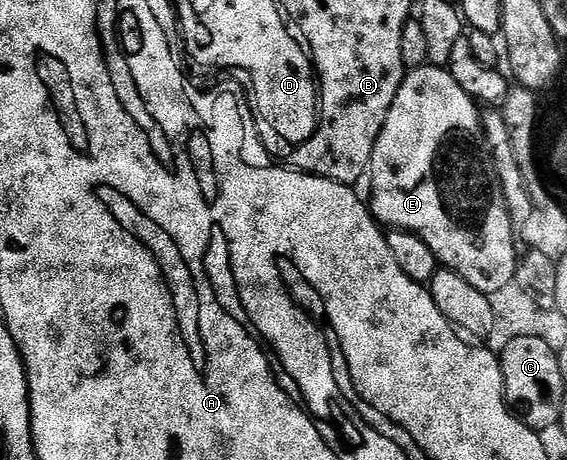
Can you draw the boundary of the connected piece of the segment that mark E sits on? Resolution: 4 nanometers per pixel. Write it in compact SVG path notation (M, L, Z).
M425 65L415 70L409 71L400 84L400 92L396 92L396 100L392 100L392 108L388 108L388 120L384 120L384 128L376 140L376 148L372 152L370 169L368 171L368 183L374 189L374 202L372 201L372 213L383 227L396 230L406 230L410 234L420 236L428 248L438 257L439 263L447 270L455 270L472 288L480 288L480 292L492 294L504 288L505 285L515 281L518 264L520 261L520 250L514 247L516 242L516 231L512 220L508 216L508 204L504 204L504 192L498 179L497 172L494 171L494 161L490 159L490 152L486 149L486 137L482 131L482 116L479 103L456 84L456 80L451 76L449 69L441 66Z

